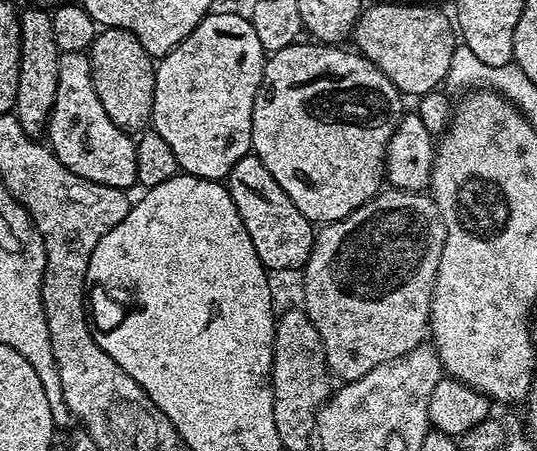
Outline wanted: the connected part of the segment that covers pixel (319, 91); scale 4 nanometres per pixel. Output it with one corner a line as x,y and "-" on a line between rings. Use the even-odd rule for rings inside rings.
296,43
285,47
281,51
270,54
264,60
261,83
253,103
251,148
254,157
261,159
261,163
265,163
265,168
268,169
269,175
273,175
273,179
277,179
277,184
280,185
281,191
285,191
285,195
289,195
289,199
293,199
293,204
297,206
297,211
301,211
301,215
308,217
312,223
340,221
345,219
345,215
357,211
357,207
361,207
369,199
373,199
376,193
384,188
387,144
404,115
405,106
403,106
403,101
405,102
405,97
404,94
399,92
397,87
393,87
393,83
389,79
385,79
385,75
381,70
373,63
369,63
369,59
363,57
362,53
352,51
350,48
348,48
349,50
343,49
347,47
340,47
339,45
303,44

